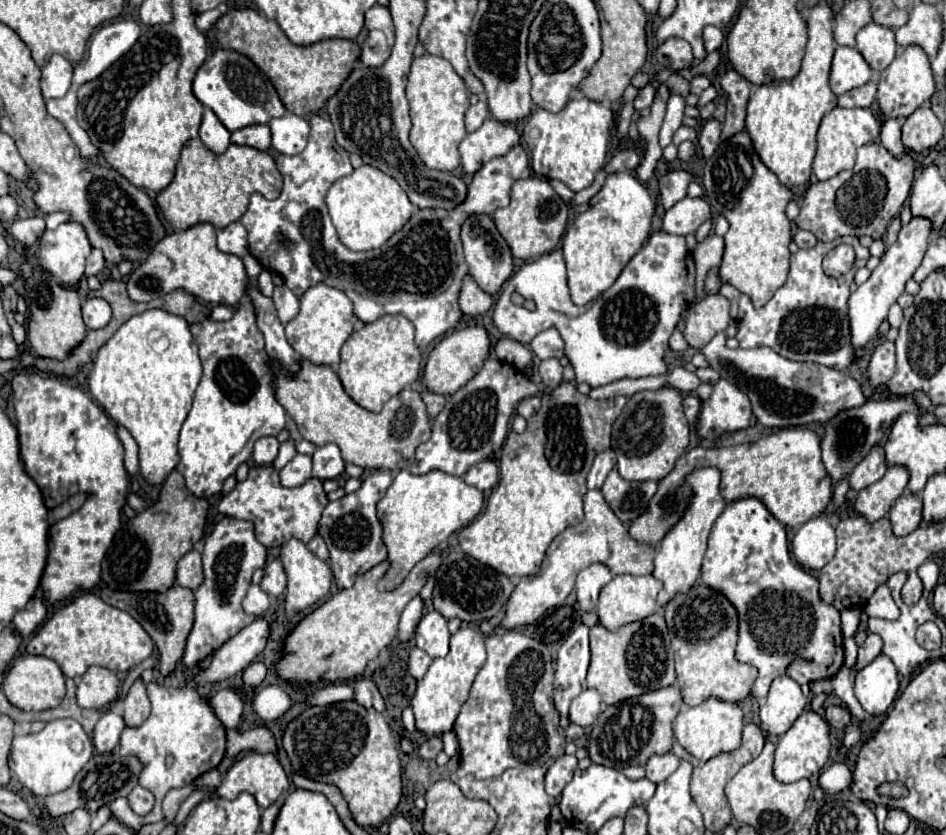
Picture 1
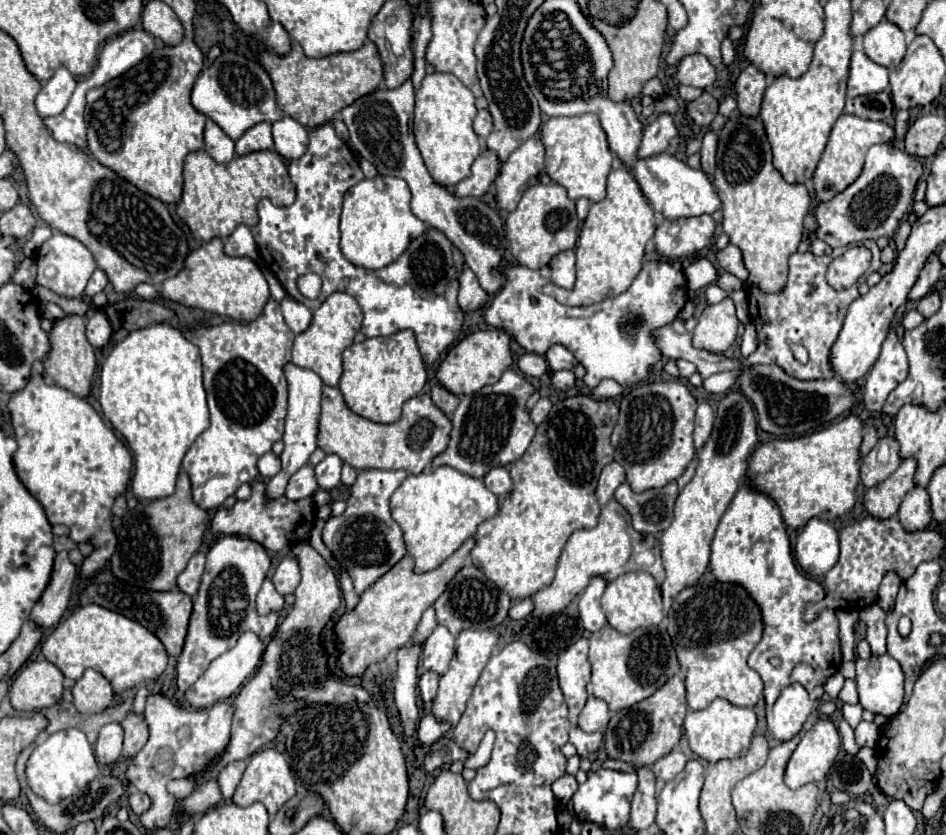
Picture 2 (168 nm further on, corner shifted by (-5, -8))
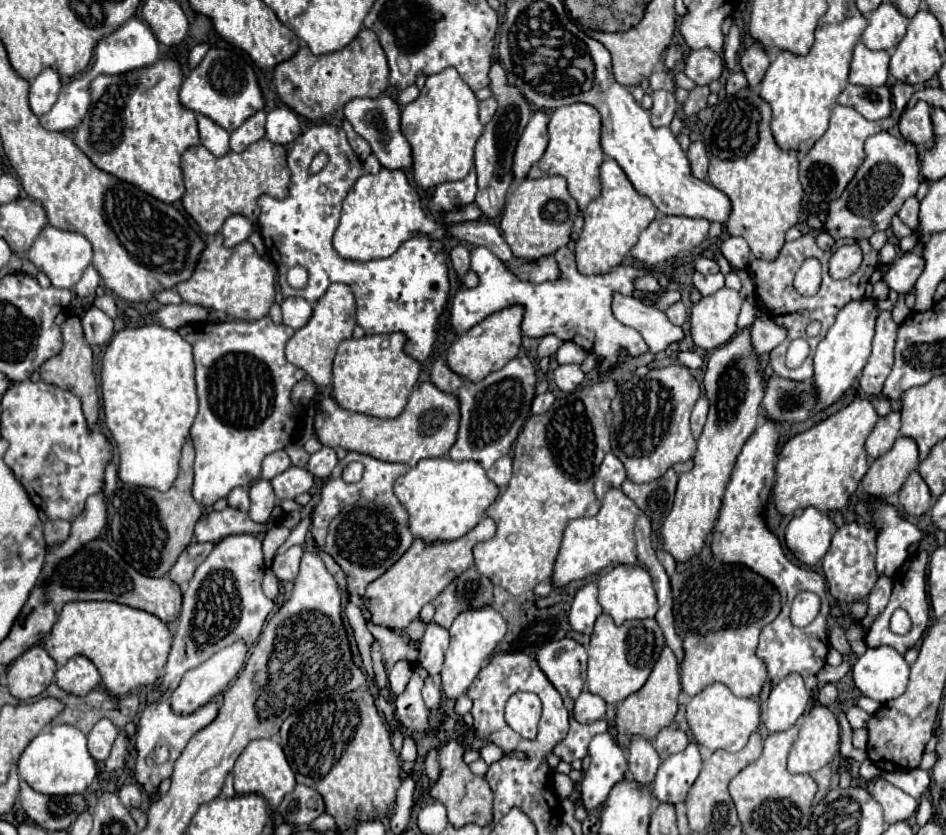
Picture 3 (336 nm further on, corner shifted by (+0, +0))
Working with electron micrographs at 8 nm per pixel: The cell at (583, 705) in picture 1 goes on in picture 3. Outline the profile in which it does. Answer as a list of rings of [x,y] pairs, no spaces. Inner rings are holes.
[[[583,690],[581,696],[575,700],[575,710],[573,710],[573,716],[577,722],[581,724],[593,724],[597,720],[601,720],[605,716],[605,700]]]

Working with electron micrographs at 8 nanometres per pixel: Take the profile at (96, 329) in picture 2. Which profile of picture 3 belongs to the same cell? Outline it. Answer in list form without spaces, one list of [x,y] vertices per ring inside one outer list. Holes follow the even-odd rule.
[[[91,306],[87,310],[87,314],[81,318],[83,330],[85,330],[85,338],[91,346],[103,346],[111,340],[113,332],[115,332],[115,324],[113,320],[99,308]]]

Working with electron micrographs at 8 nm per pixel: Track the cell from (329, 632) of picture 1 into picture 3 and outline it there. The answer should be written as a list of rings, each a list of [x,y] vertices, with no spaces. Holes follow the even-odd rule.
[[[485,516],[471,532],[451,542],[425,542],[417,538],[413,546],[375,582],[367,586],[363,596],[365,604],[373,614],[373,622],[391,630],[403,630],[427,602],[433,602],[457,576],[473,566],[473,546],[495,536],[497,524]]]

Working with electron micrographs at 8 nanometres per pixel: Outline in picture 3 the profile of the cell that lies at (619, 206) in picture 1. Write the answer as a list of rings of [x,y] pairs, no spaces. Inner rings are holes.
[[[605,158],[601,164],[601,186],[599,198],[591,200],[585,210],[585,226],[575,246],[577,270],[581,274],[607,274],[609,268],[619,266],[631,250],[631,244],[639,238],[639,232],[643,232],[657,214],[655,204],[633,188],[613,158]]]

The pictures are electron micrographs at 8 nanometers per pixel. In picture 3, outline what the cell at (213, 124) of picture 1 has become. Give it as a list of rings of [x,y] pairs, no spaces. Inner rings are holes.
[[[197,114],[199,122],[199,136],[201,144],[215,156],[225,156],[229,152],[229,132],[217,126],[213,120],[209,120],[203,114]]]

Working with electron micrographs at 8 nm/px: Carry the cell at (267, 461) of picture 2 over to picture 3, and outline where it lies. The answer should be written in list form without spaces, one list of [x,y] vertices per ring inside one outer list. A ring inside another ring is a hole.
[[[283,450],[273,452],[271,456],[265,456],[265,460],[263,460],[261,478],[263,478],[263,480],[271,480],[271,478],[275,478],[277,474],[285,472],[287,468],[291,468],[291,458],[287,456],[287,452],[283,452]]]

